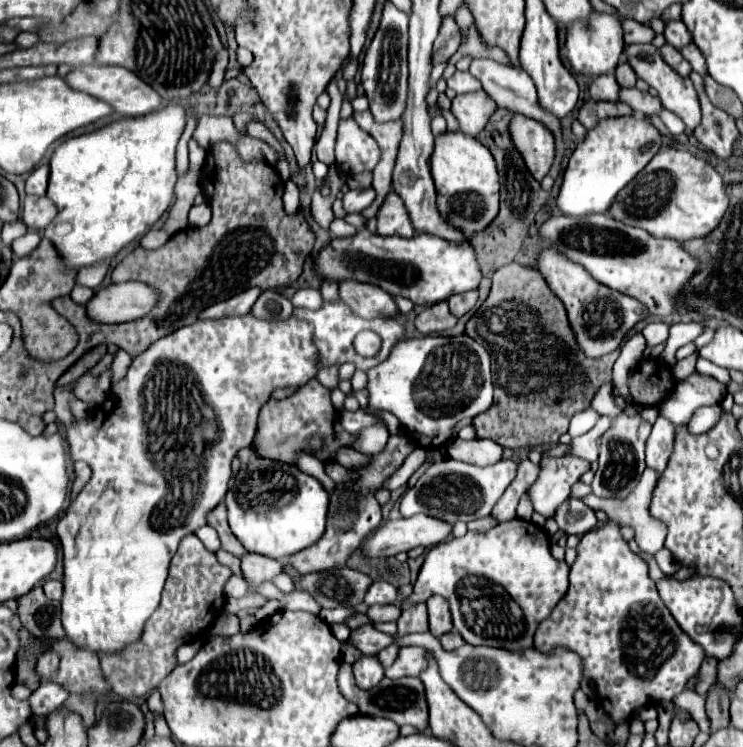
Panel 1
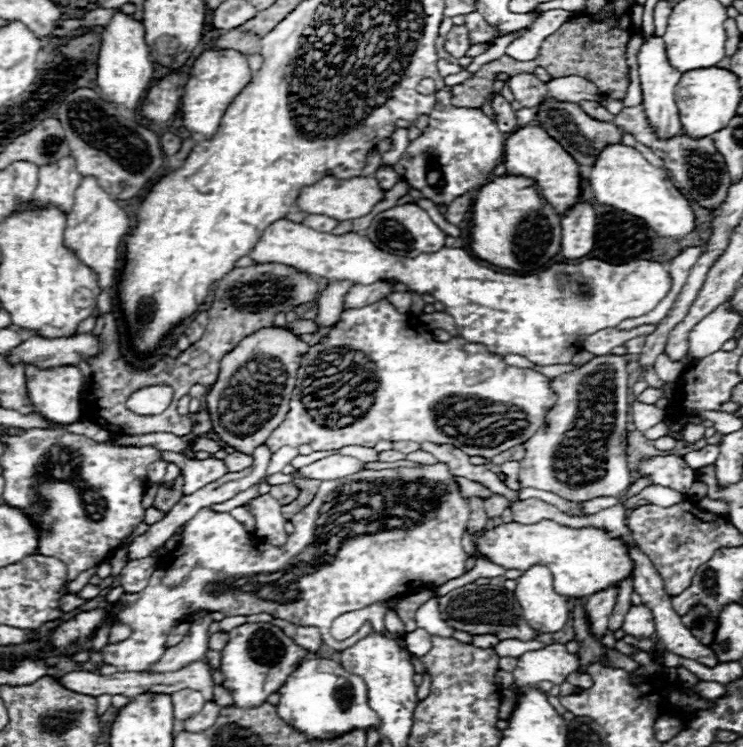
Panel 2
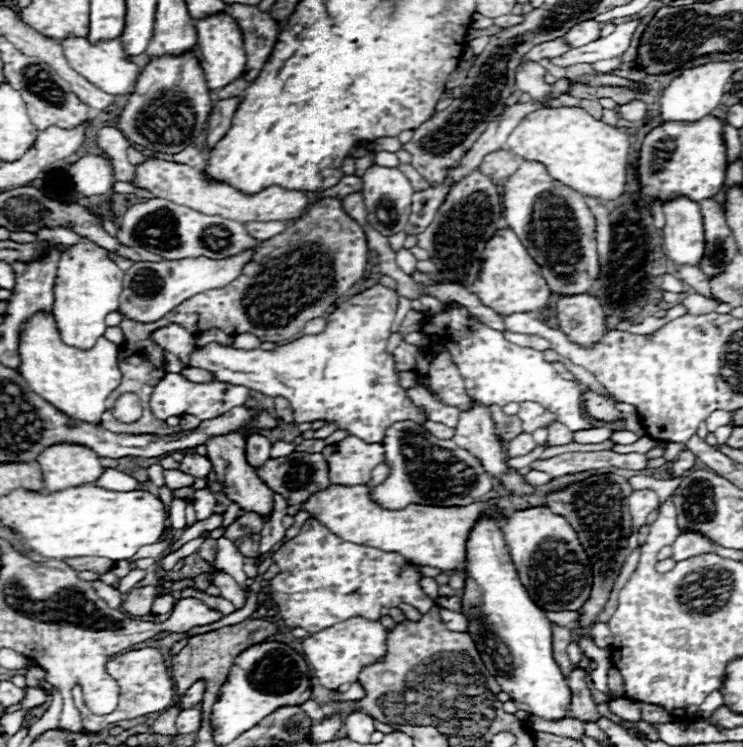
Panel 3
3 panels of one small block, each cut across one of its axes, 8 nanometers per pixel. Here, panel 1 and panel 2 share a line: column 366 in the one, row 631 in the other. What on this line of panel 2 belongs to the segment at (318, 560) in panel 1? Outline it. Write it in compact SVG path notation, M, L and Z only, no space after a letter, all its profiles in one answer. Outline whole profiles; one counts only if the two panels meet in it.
M466 584L458 590L448 592L446 596L438 598L438 606L442 616L446 618L446 624L454 630L464 630L472 636L478 634L494 634L500 640L534 640L536 632L526 624L522 616L522 608L514 598L514 592L502 588L502 586L478 586L478 584Z

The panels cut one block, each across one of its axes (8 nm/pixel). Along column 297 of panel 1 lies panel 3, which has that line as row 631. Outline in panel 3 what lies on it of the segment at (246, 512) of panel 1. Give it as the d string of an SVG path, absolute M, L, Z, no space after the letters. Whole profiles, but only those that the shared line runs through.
M490 514L478 518L468 534L468 560L464 566L464 588L460 602L462 614L468 620L468 634L472 636L478 652L488 654L480 656L484 666L496 678L502 692L508 692L512 696L518 710L526 710L528 714L544 716L548 720L564 718L566 706L570 704L570 688L566 684L566 676L560 672L552 656L552 624L546 618L546 612L542 612L542 608L538 608L534 600L530 600L526 588L522 588L514 562L510 560L504 532Z

